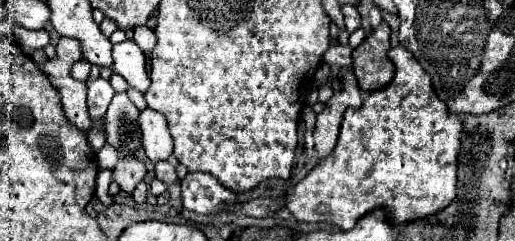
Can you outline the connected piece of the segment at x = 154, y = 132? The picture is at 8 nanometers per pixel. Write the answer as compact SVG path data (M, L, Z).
M155 110L141 112L141 132L143 132L143 148L147 158L157 164L167 160L173 154L173 138L167 130L167 120Z

